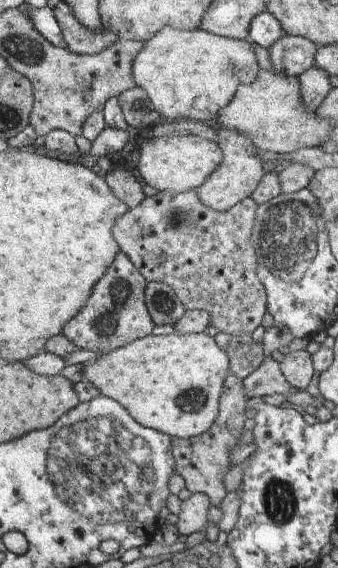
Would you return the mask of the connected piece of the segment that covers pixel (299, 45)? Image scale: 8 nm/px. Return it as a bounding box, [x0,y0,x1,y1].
[268,35,317,77]

